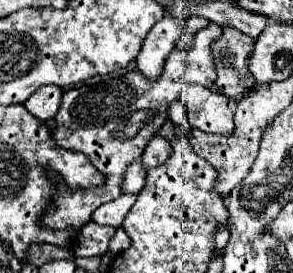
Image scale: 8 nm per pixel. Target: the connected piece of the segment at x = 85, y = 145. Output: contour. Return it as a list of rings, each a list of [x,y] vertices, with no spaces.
[[[211,23],[209,27],[201,29],[195,35],[193,49],[189,53],[173,49],[165,61],[161,77],[151,83],[147,81],[139,71],[131,71],[123,77],[109,79],[107,85],[83,85],[75,89],[67,89],[61,97],[61,107],[55,115],[55,129],[51,131],[55,143],[61,149],[69,151],[79,151],[87,155],[87,159],[93,163],[93,167],[105,175],[105,183],[101,187],[87,187],[81,189],[87,195],[79,197],[79,191],[69,191],[67,187],[59,187],[53,191],[57,199],[53,199],[53,207],[45,211],[45,227],[61,231],[65,227],[77,227],[81,229],[83,225],[89,223],[91,213],[121,195],[121,179],[125,169],[137,161],[143,155],[145,145],[149,139],[159,131],[159,127],[165,123],[167,115],[167,105],[171,101],[177,101],[185,87],[191,83],[203,85],[203,87],[213,87],[215,83],[215,63],[211,55],[211,43],[221,37],[221,27]]]

